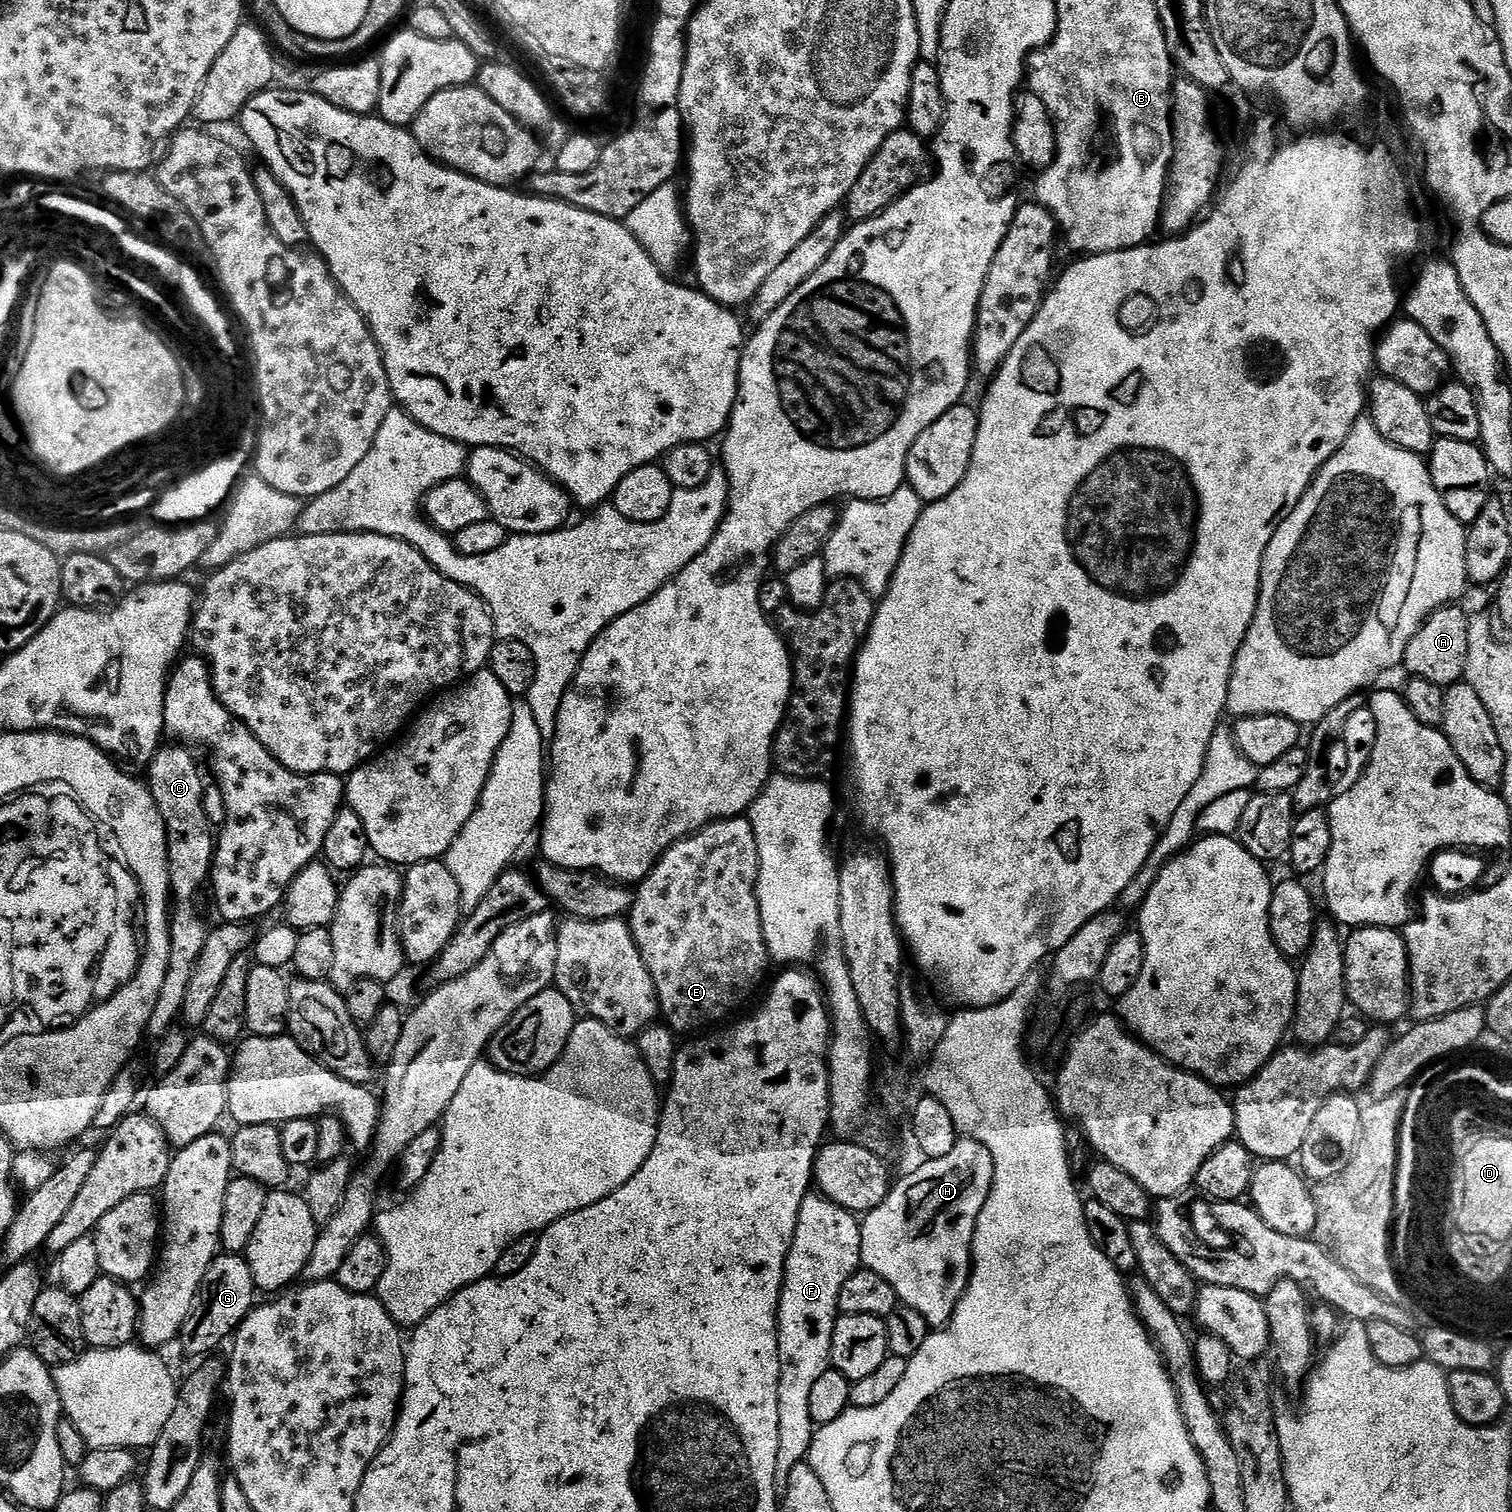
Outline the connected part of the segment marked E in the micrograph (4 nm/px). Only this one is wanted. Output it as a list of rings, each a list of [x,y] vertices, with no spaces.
[[[734,816],[730,820],[717,822],[705,828],[703,832],[689,839],[682,840],[680,843],[675,844],[673,848],[669,848],[664,853],[663,858],[656,863],[652,873],[648,875],[648,879],[643,881],[641,888],[644,889],[641,892],[637,891],[635,893],[632,911],[628,913],[626,923],[628,929],[632,931],[632,937],[638,946],[638,950],[642,954],[642,962],[646,962],[646,970],[650,970],[650,978],[656,987],[656,996],[660,999],[660,1016],[663,1023],[671,1028],[677,1037],[684,1038],[684,1036],[690,1035],[691,1032],[704,1034],[709,1030],[716,1030],[721,1026],[727,1025],[733,1019],[731,1016],[735,1012],[742,1011],[751,1002],[752,995],[759,990],[760,983],[763,982],[764,975],[768,972],[768,964],[770,965],[766,938],[762,930],[762,914],[760,913],[758,894],[756,893],[759,873],[758,842],[752,829],[752,821],[744,816]]]

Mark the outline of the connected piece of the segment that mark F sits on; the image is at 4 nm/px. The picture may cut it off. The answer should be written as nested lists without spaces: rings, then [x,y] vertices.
[[[809,1191],[798,1214],[788,1261],[784,1267],[784,1289],[780,1292],[780,1385],[778,1386],[778,1462],[776,1486],[784,1490],[794,1466],[808,1460],[814,1425],[810,1418],[810,1394],[818,1378],[832,1362],[834,1326],[840,1312],[838,1296],[846,1278],[859,1272],[862,1234],[860,1220],[842,1206],[830,1202],[819,1191]]]

